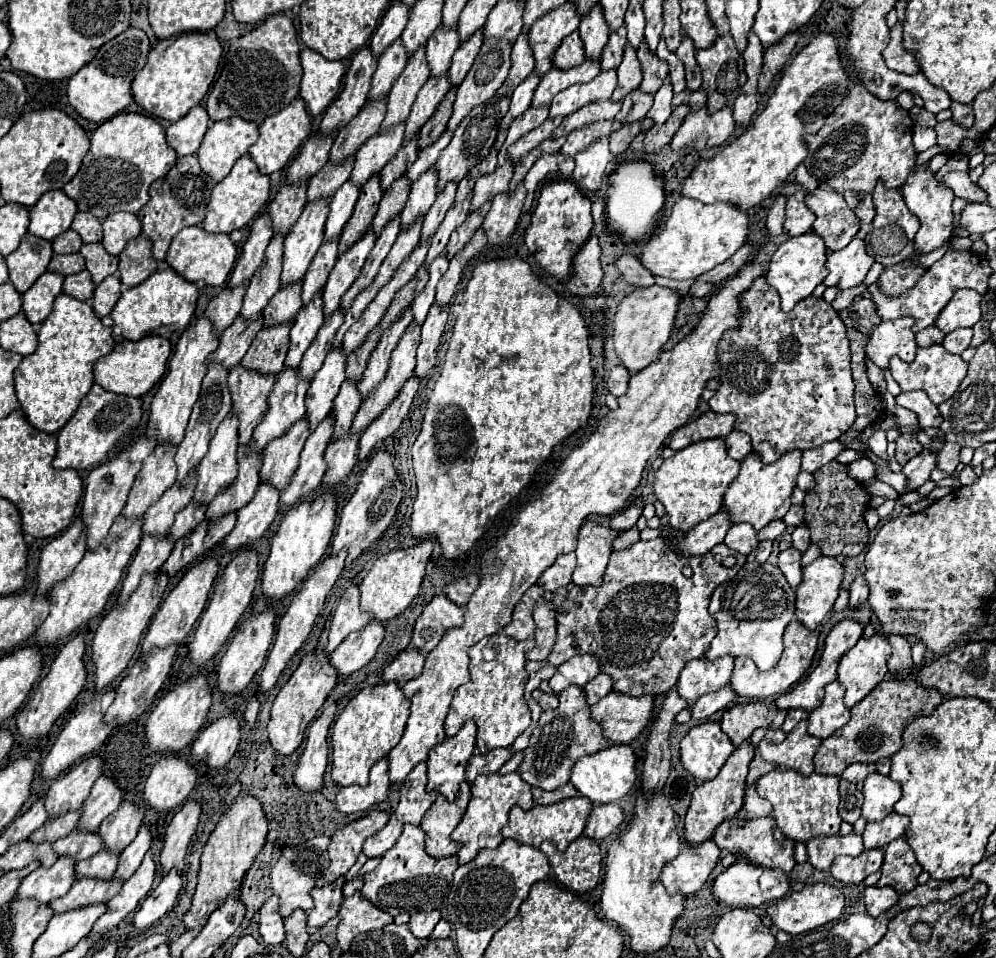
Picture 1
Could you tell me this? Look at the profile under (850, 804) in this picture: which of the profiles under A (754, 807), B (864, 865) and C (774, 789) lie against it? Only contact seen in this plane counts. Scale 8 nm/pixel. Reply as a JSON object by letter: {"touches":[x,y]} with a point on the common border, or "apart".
{"A":"apart","B":"apart","C":{"touches":[839,801]}}

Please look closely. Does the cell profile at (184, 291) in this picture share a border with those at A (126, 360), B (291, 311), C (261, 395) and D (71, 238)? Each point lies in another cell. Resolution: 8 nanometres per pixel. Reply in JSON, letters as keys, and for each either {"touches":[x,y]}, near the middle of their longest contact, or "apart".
{"A":{"touches":[145,336]},"B":"apart","C":"apart","D":"apart"}

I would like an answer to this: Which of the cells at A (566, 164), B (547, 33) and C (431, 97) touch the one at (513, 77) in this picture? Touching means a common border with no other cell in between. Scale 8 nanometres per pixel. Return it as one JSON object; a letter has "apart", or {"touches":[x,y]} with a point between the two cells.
{"A":"apart","B":{"touches":[530,52]},"C":"apart"}

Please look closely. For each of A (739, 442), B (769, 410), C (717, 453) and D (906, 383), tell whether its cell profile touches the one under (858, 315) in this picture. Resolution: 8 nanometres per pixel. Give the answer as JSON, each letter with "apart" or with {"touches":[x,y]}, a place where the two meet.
{"A":"apart","B":{"touches":[842,320]},"C":"apart","D":"apart"}

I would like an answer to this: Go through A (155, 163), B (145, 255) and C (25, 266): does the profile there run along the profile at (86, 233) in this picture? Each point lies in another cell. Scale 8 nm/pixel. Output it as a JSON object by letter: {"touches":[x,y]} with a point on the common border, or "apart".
{"A":{"touches":[91,214]},"B":"apart","C":"apart"}

